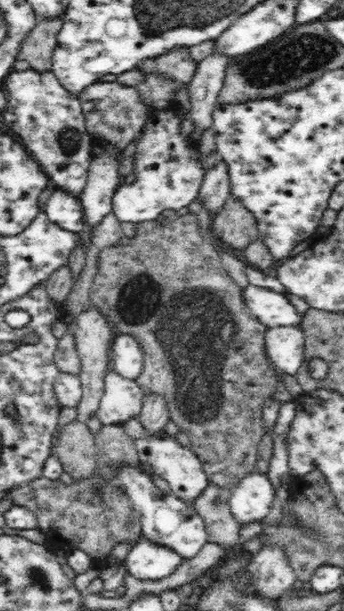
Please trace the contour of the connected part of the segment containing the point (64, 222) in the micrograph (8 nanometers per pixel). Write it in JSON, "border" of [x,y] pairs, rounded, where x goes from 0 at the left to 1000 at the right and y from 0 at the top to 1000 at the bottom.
{"border":[[[174,308],[154,313],[125,344],[137,350],[140,362],[174,375],[218,381],[250,375],[235,327],[195,313]]]}

